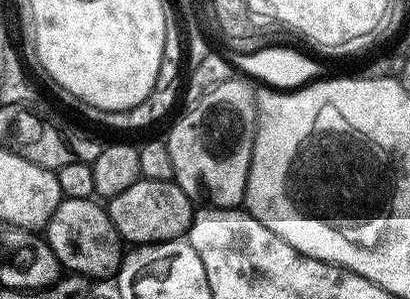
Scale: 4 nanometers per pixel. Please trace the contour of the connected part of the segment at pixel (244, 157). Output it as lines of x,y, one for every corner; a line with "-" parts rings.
231,79
223,82
221,85
216,85
204,94
196,105
191,106
186,112
177,119
172,125
172,130
166,134
168,143
168,150
170,151
170,163
174,163
174,180
179,185
189,199
193,202
203,203
205,206
213,209
236,209
244,205
244,192
248,190
248,172
250,171
250,163
252,162
252,148
254,147
254,139
256,138
256,93
253,86
247,80
238,81
238,79

